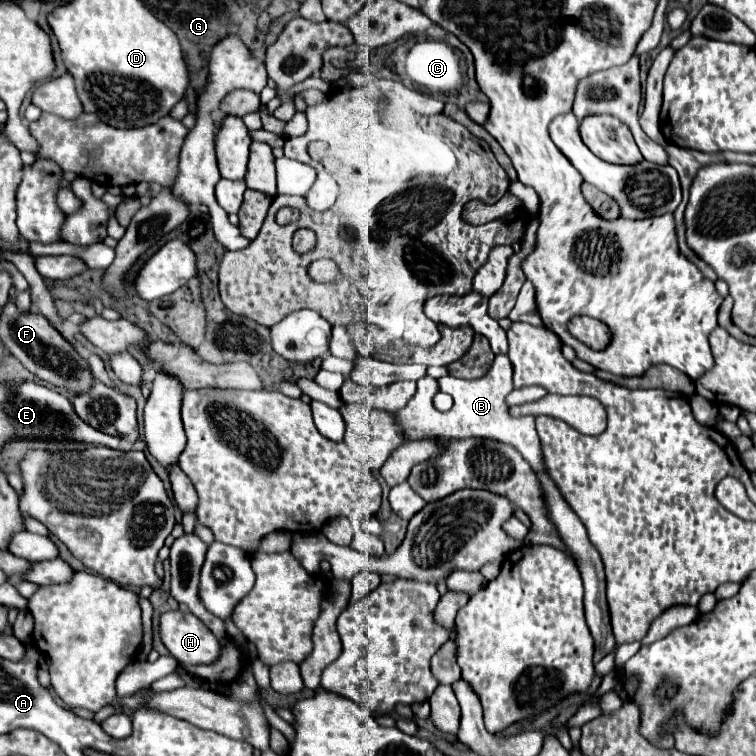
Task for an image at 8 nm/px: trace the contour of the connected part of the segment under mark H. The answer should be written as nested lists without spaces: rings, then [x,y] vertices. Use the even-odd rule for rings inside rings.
[[[178,610],[162,614],[160,636],[180,664],[214,664],[220,658],[220,640],[194,614],[182,614]]]

